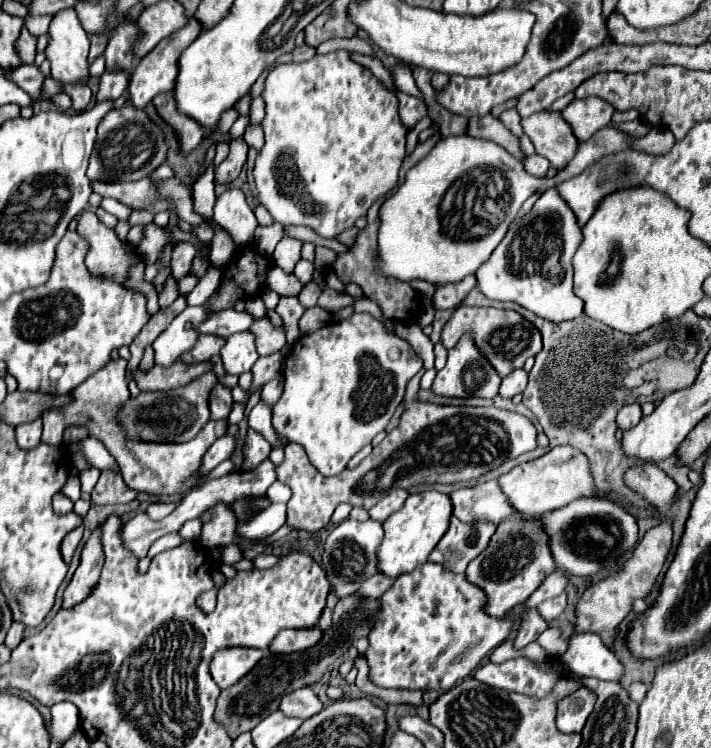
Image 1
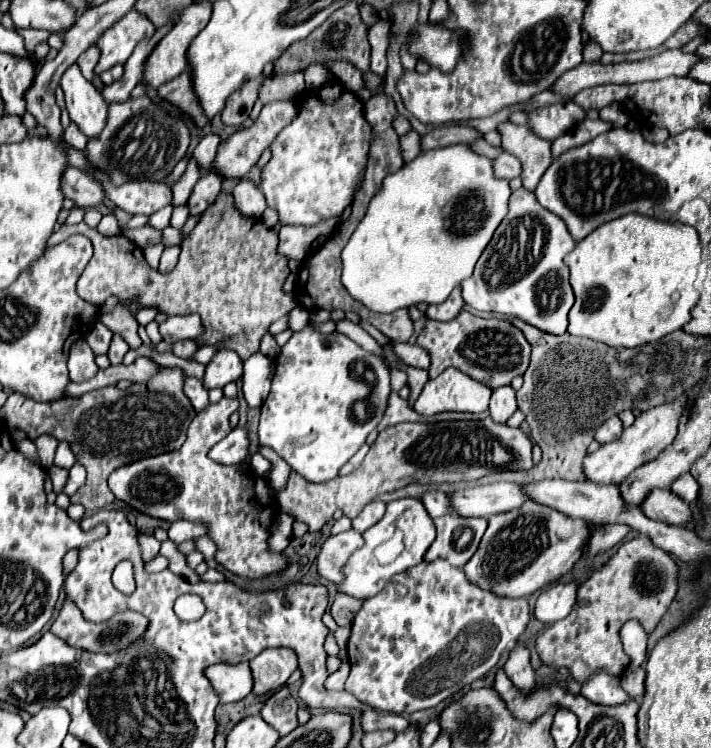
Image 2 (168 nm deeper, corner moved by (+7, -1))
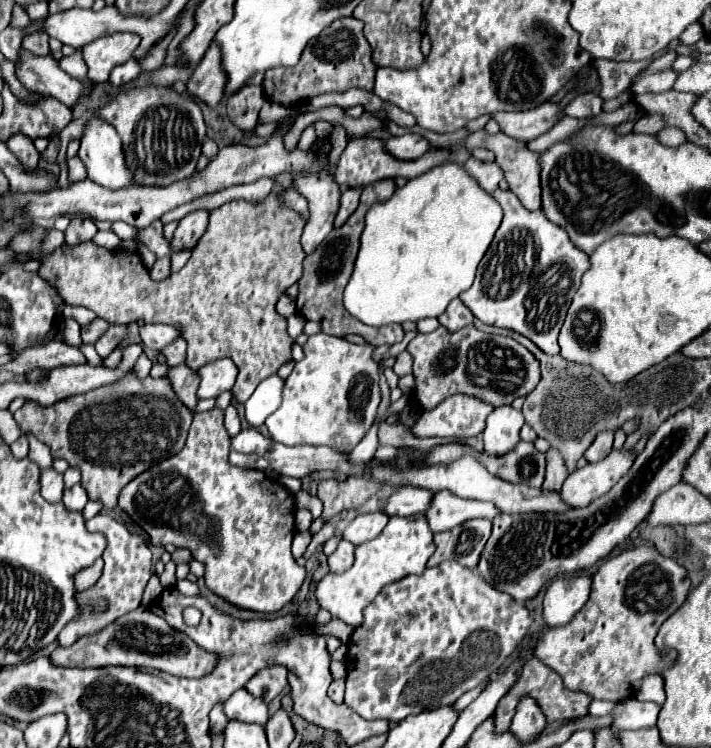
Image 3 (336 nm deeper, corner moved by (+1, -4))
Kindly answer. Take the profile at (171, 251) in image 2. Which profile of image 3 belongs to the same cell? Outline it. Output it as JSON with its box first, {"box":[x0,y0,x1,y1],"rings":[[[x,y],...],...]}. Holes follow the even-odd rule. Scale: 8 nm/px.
{"box":[149,257,171,281],"rings":[[[169,257],[157,259],[155,265],[149,269],[149,277],[151,277],[153,281],[163,281],[163,279],[167,279],[167,277],[169,277],[169,263],[171,263]]]}

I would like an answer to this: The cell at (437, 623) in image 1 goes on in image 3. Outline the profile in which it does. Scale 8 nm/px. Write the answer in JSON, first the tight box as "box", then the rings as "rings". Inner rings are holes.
{"box":[345,561,531,723],"rings":[[[443,561],[431,569],[425,569],[421,575],[409,575],[403,577],[401,581],[389,583],[385,585],[385,589],[381,589],[381,593],[373,599],[373,603],[364,610],[364,621],[361,627],[357,627],[349,639],[349,651],[347,651],[347,691],[345,691],[345,703],[363,719],[387,719],[389,723],[397,723],[401,719],[405,719],[407,715],[413,713],[421,713],[421,711],[431,711],[437,707],[445,707],[455,703],[465,691],[477,687],[483,679],[487,679],[489,673],[497,671],[505,659],[517,649],[517,645],[525,639],[525,635],[529,633],[529,625],[531,625],[531,617],[529,611],[525,609],[523,603],[515,601],[513,597],[509,597],[507,593],[497,591],[495,587],[491,587],[481,575],[477,575],[473,569],[459,565],[457,561]]]}

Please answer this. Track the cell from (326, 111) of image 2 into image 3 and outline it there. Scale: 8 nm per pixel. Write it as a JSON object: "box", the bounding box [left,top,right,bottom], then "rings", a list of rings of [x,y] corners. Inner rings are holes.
{"box":[295,173,341,253],"rings":[[[323,173],[309,175],[309,177],[295,175],[297,191],[301,195],[307,195],[309,191],[309,197],[305,197],[309,201],[309,221],[301,237],[301,245],[305,253],[313,253],[313,249],[317,249],[317,245],[329,235],[329,231],[333,229],[333,221],[339,211],[339,199],[341,199],[339,185],[329,177],[319,179],[317,185],[309,189],[309,181],[317,177],[323,177]]]}

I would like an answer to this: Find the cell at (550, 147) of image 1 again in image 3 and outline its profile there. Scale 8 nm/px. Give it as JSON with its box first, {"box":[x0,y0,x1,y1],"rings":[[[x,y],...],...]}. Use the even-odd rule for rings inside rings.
{"box":[445,131,541,211],"rings":[[[475,131],[469,137],[465,137],[465,141],[461,145],[449,145],[445,149],[459,151],[461,147],[465,147],[467,151],[473,151],[477,147],[483,147],[483,149],[493,151],[495,153],[495,161],[497,161],[497,165],[503,171],[503,177],[509,183],[509,191],[513,191],[519,197],[519,201],[523,203],[523,207],[527,211],[541,209],[541,187],[539,187],[539,169],[537,169],[537,157],[539,157],[539,153],[529,151],[523,141],[513,141],[511,137],[505,137],[503,133],[487,135],[485,131]]]}

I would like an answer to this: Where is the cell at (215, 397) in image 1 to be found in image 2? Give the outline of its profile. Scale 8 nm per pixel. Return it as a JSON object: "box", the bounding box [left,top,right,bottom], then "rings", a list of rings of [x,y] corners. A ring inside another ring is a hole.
{"box":[183,378,209,412],"rings":[[[187,378],[183,390],[185,390],[185,394],[189,396],[189,400],[191,400],[191,404],[195,406],[197,412],[201,412],[201,410],[205,410],[205,408],[209,406],[209,390],[203,386],[201,380],[197,380],[197,378]]]}

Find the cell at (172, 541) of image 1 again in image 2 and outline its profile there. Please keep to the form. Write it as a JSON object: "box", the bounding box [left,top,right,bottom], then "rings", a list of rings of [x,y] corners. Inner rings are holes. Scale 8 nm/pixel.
{"box":[169,520,209,544],"rings":[[[175,520],[169,526],[169,540],[175,544],[187,542],[187,540],[195,540],[201,536],[209,534],[209,526],[203,522],[191,522],[191,520]]]}

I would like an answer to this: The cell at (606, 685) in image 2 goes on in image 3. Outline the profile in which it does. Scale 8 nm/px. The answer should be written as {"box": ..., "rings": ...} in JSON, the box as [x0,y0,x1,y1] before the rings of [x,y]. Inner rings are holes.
{"box":[611,699,659,729],"rings":[[[629,699],[629,701],[619,701],[611,715],[615,717],[613,725],[619,729],[649,729],[655,725],[657,713],[659,705]]]}

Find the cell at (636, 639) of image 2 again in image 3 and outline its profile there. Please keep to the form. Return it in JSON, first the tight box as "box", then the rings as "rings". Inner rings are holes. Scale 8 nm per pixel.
{"box":[635,675,665,705],"rings":[[[647,675],[643,679],[641,689],[635,693],[635,699],[639,699],[639,701],[653,701],[653,703],[661,705],[665,701],[663,679],[659,675]]]}

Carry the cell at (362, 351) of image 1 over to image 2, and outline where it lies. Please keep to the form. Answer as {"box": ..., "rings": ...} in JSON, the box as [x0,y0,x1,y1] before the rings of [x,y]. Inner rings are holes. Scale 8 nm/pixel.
{"box":[259,326,391,482],"rings":[[[305,326],[303,330],[295,332],[289,342],[281,348],[281,354],[275,360],[275,376],[271,382],[271,392],[267,396],[267,400],[261,406],[261,420],[259,420],[259,442],[263,446],[271,446],[293,470],[297,470],[303,478],[307,478],[309,482],[327,482],[331,478],[335,478],[341,470],[341,466],[365,444],[367,436],[371,430],[377,428],[377,424],[381,422],[387,402],[389,402],[389,394],[391,394],[391,370],[387,368],[387,362],[383,358],[379,358],[373,352],[363,350],[357,342],[353,342],[351,338],[347,338],[341,332],[331,332],[331,334],[321,334],[317,330],[313,330],[311,326]]]}

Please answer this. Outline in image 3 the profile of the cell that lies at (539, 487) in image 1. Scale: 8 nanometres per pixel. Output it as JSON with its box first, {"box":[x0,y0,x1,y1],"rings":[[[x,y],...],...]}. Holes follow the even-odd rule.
{"box":[425,493,499,533],"rings":[[[435,493],[429,509],[425,511],[427,523],[433,533],[449,531],[461,525],[461,521],[469,521],[473,517],[493,519],[495,515],[499,515],[497,509],[493,509],[493,505],[489,505],[487,501],[469,501],[453,497],[453,493]]]}

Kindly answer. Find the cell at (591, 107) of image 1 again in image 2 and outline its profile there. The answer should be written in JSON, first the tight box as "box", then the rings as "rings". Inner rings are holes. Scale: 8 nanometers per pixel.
{"box":[529,100,585,140],"rings":[[[573,100],[557,102],[529,112],[529,128],[537,136],[547,140],[555,140],[563,136],[583,120],[585,120],[585,110],[577,106]]]}

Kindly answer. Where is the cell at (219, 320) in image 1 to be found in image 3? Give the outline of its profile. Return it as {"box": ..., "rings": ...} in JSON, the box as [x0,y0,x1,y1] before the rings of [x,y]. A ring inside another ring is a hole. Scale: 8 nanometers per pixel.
{"box":[139,323,179,351],"rings":[[[145,323],[139,327],[139,335],[145,347],[161,351],[169,341],[179,337],[179,331],[173,329],[171,325],[155,325],[155,323]]]}

